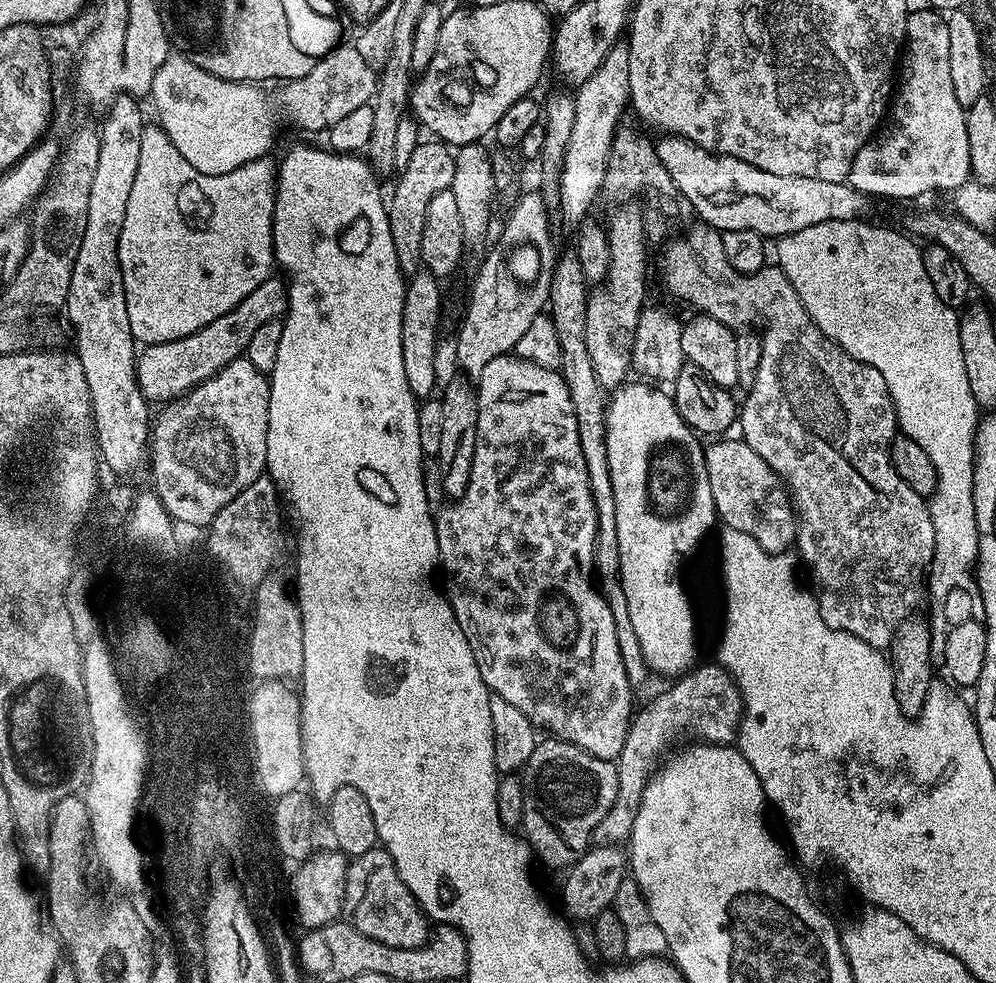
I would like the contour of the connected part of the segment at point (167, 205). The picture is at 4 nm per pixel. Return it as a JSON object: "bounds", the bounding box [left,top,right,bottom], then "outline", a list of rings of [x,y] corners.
{"bounds":[116,127,278,345],"outline":[[[145,127],[141,149],[138,150],[138,168],[134,174],[134,184],[130,186],[130,198],[126,201],[126,216],[122,221],[120,241],[116,247],[122,270],[122,282],[126,290],[126,314],[130,318],[130,330],[133,338],[141,345],[161,344],[194,334],[202,326],[214,322],[214,318],[222,318],[222,314],[234,310],[234,306],[238,306],[238,302],[242,302],[242,298],[246,298],[250,290],[258,290],[258,286],[262,286],[262,282],[269,279],[273,267],[268,264],[268,252],[260,252],[260,244],[248,244],[248,240],[260,240],[260,236],[268,236],[272,233],[278,168],[273,161],[272,164],[270,161],[271,159],[268,158],[251,160],[238,166],[238,170],[230,170],[226,174],[202,174],[194,170],[194,166],[190,166],[190,162],[186,162],[182,154],[178,154],[178,150],[170,142],[163,128]]]}

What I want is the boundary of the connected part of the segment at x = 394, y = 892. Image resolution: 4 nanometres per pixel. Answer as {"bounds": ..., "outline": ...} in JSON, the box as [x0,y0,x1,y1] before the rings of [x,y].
{"bounds":[350,866,430,948],"outline":[[[373,866],[364,884],[364,893],[356,904],[356,913],[350,916],[350,920],[359,932],[366,934],[366,938],[380,940],[386,946],[395,948],[417,948],[428,941],[430,935],[430,921],[423,908],[414,894],[406,890],[398,870],[391,866]]]}

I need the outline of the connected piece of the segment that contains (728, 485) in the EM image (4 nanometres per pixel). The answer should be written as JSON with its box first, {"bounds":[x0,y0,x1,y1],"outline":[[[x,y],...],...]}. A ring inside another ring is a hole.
{"bounds":[704,438,798,554],"outline":[[[720,438],[717,444],[704,448],[704,465],[710,478],[710,494],[714,494],[714,506],[719,523],[724,528],[742,530],[762,550],[773,554],[780,554],[784,548],[793,543],[796,538],[798,523],[793,505],[786,495],[785,489],[778,486],[778,477],[768,463],[743,438],[726,440]],[[777,484],[777,488],[776,488]]]}

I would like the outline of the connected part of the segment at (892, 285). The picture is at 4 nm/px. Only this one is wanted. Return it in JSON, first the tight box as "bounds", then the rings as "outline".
{"bounds":[775,218,978,594],"outline":[[[857,218],[848,221],[826,221],[816,226],[808,226],[797,233],[779,237],[775,241],[776,252],[784,260],[812,260],[812,300],[810,296],[810,311],[812,320],[822,330],[827,340],[833,340],[841,350],[850,354],[855,360],[861,360],[863,364],[874,366],[882,378],[886,378],[886,386],[890,390],[890,398],[896,407],[896,422],[899,431],[918,443],[926,450],[937,470],[936,491],[932,493],[927,501],[930,510],[930,522],[934,522],[934,558],[928,568],[930,584],[937,588],[940,594],[950,590],[966,590],[970,593],[977,591],[974,569],[976,566],[976,555],[978,554],[978,522],[974,514],[974,466],[976,465],[976,430],[978,427],[978,407],[971,393],[969,379],[966,378],[965,363],[962,360],[962,347],[959,342],[960,316],[955,311],[947,308],[934,294],[934,286],[930,286],[930,278],[926,278],[926,266],[924,265],[924,254],[921,245],[911,235],[903,231],[895,232],[892,228],[875,228],[872,224],[863,224],[863,219]]]}

